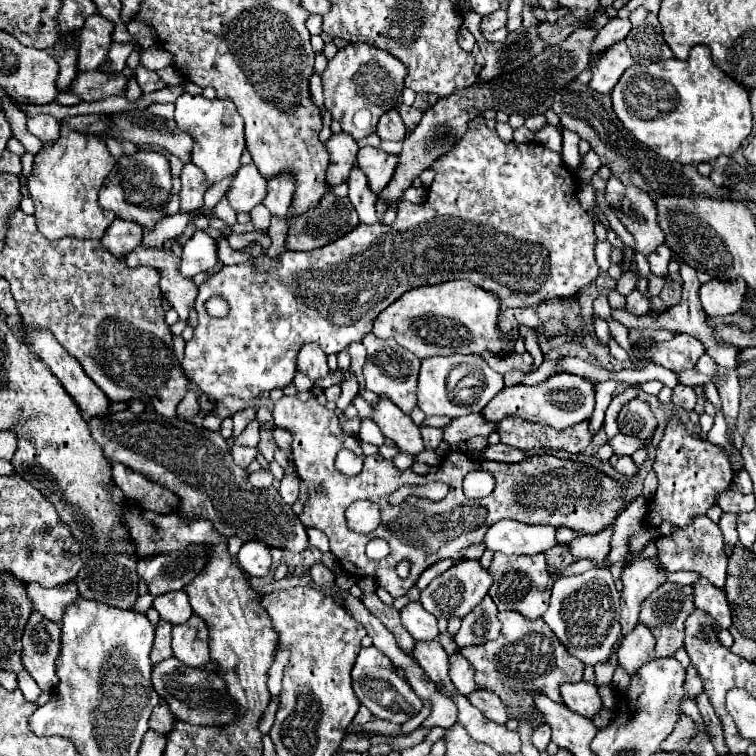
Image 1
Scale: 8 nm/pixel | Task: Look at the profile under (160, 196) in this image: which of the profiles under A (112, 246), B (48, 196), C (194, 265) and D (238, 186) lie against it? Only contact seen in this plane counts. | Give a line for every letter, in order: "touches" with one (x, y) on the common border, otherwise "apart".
A: touches (130, 221)
B: touches (99, 190)
C: apart
D: apart

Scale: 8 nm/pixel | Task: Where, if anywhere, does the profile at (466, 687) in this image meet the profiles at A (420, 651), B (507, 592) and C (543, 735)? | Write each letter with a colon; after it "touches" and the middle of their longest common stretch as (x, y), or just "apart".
A: touches (449, 676)
B: apart
C: apart

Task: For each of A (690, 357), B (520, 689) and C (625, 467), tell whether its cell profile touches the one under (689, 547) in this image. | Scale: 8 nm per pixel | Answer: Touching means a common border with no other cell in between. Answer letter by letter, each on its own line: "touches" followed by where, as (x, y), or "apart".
A: apart
B: apart
C: apart

